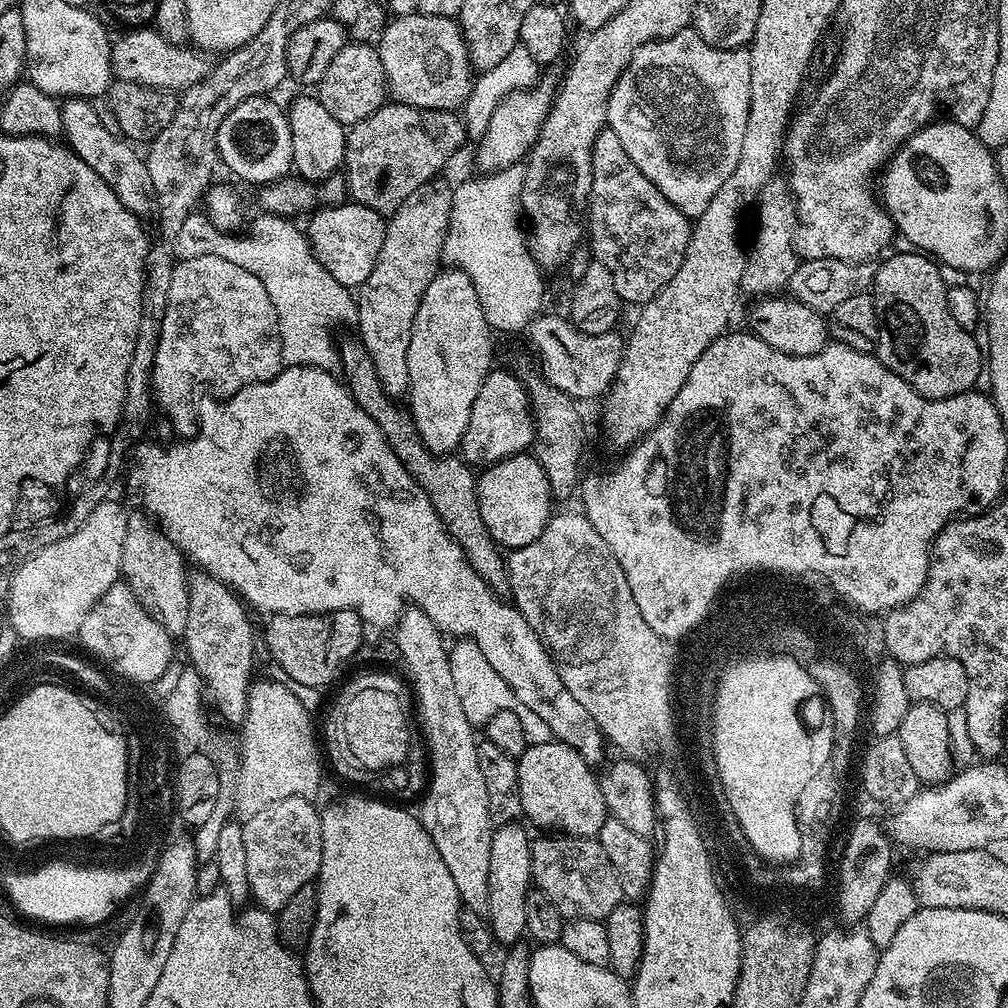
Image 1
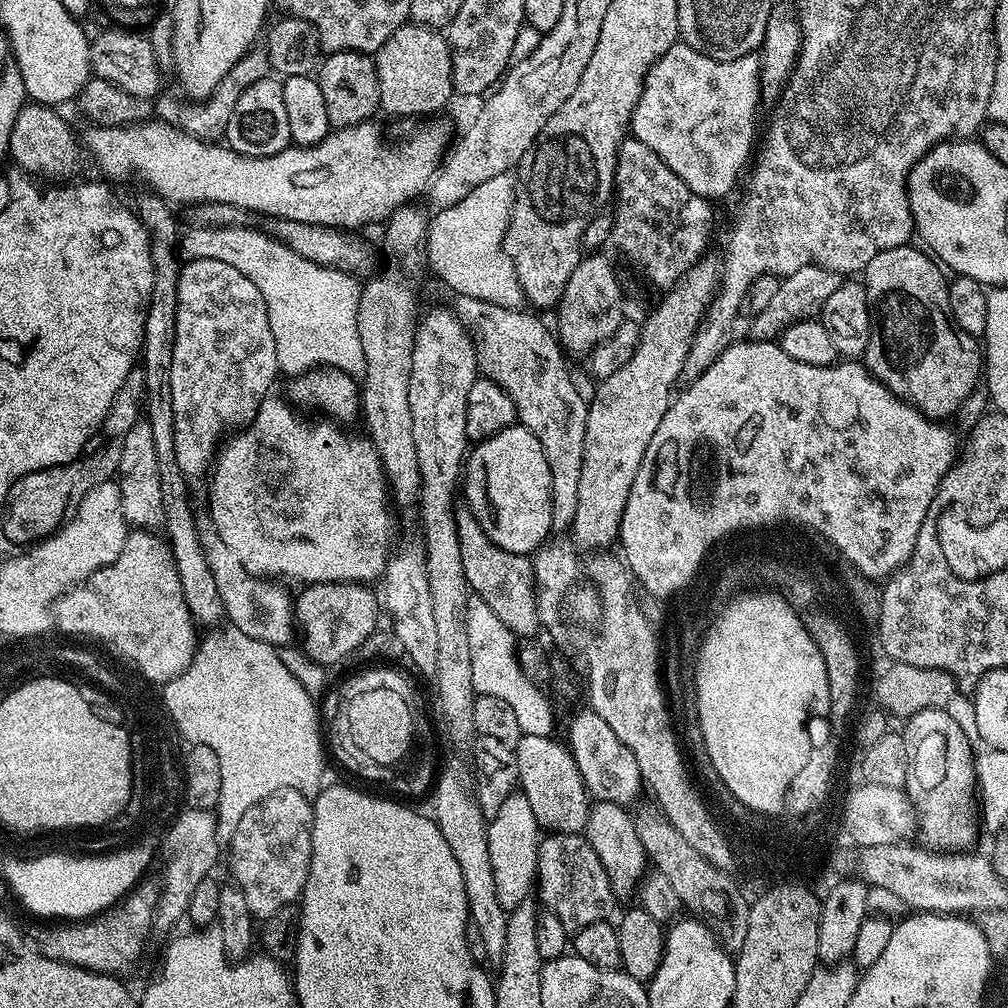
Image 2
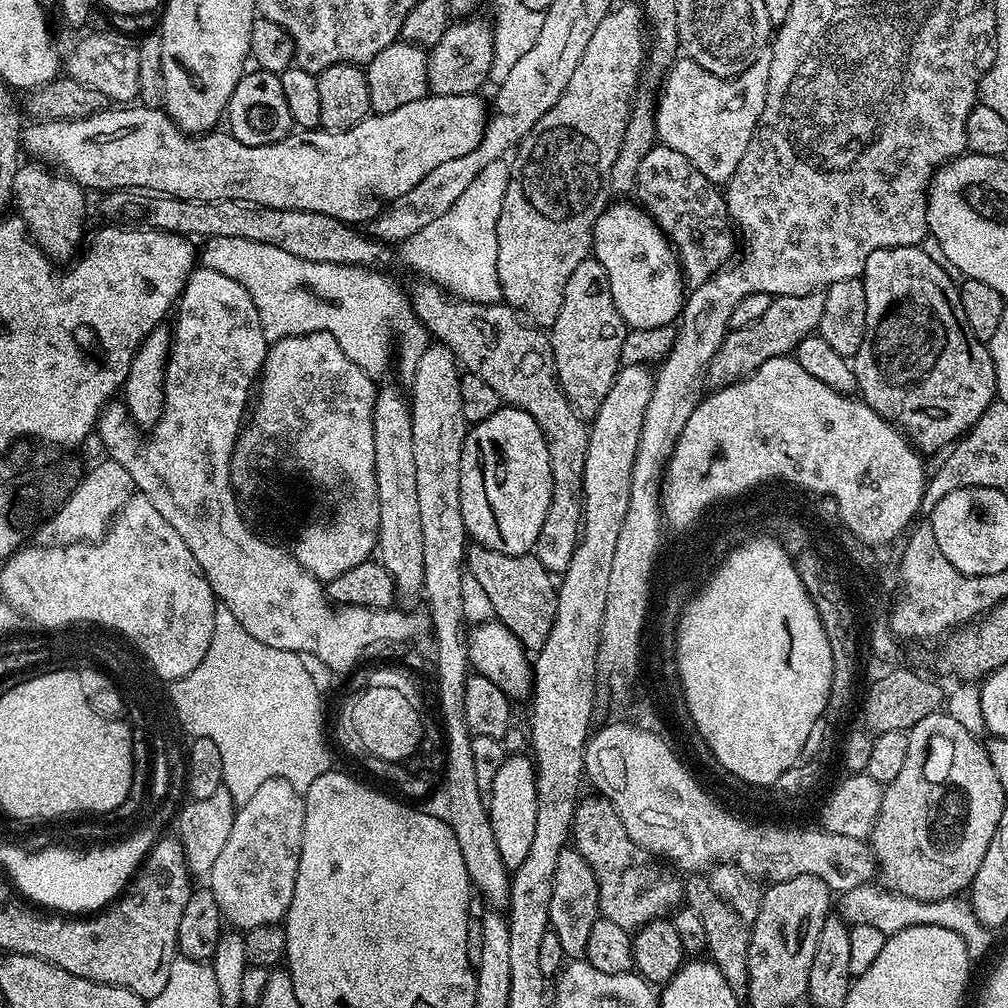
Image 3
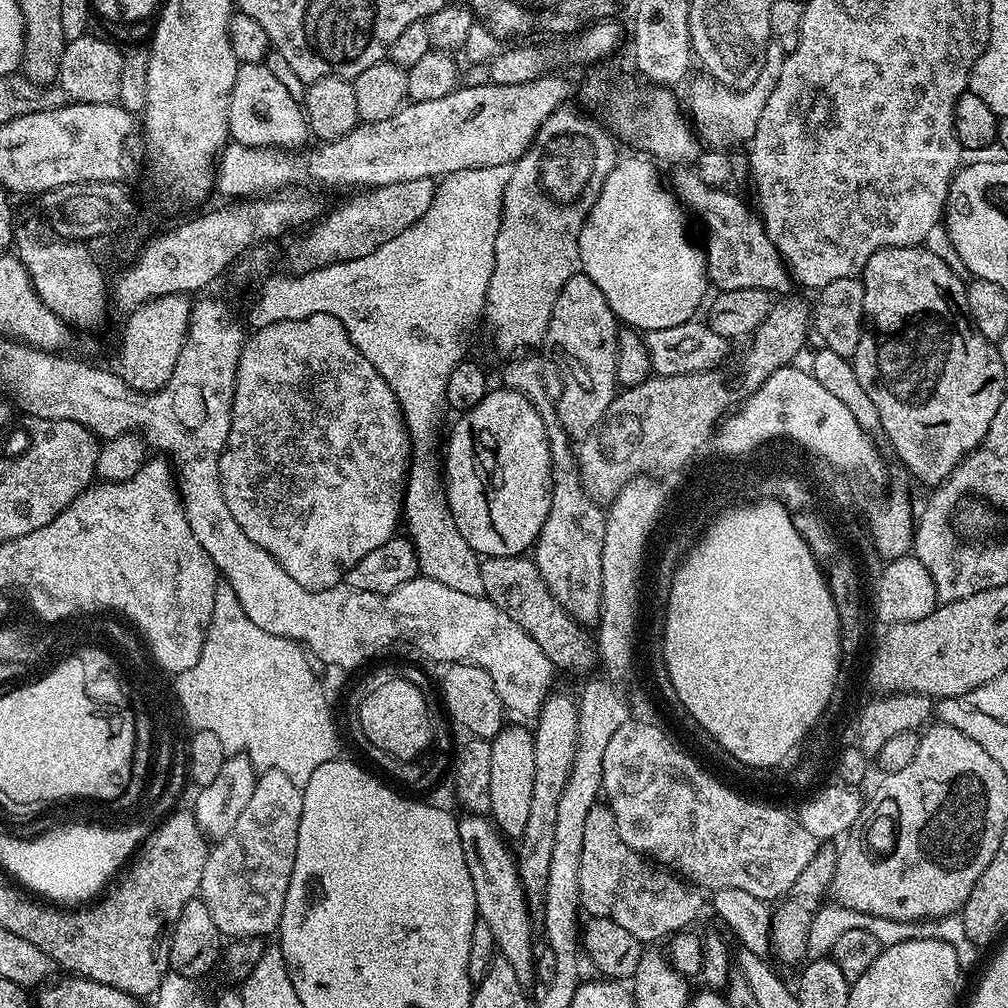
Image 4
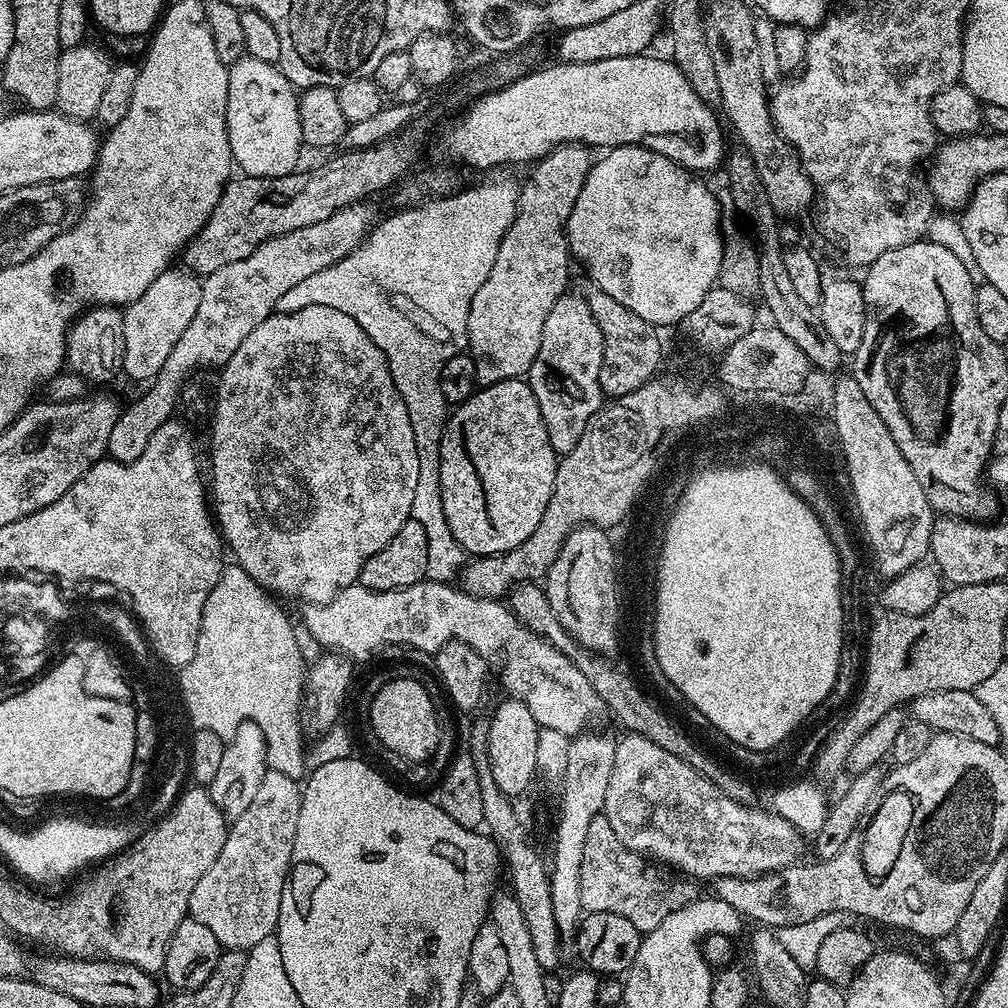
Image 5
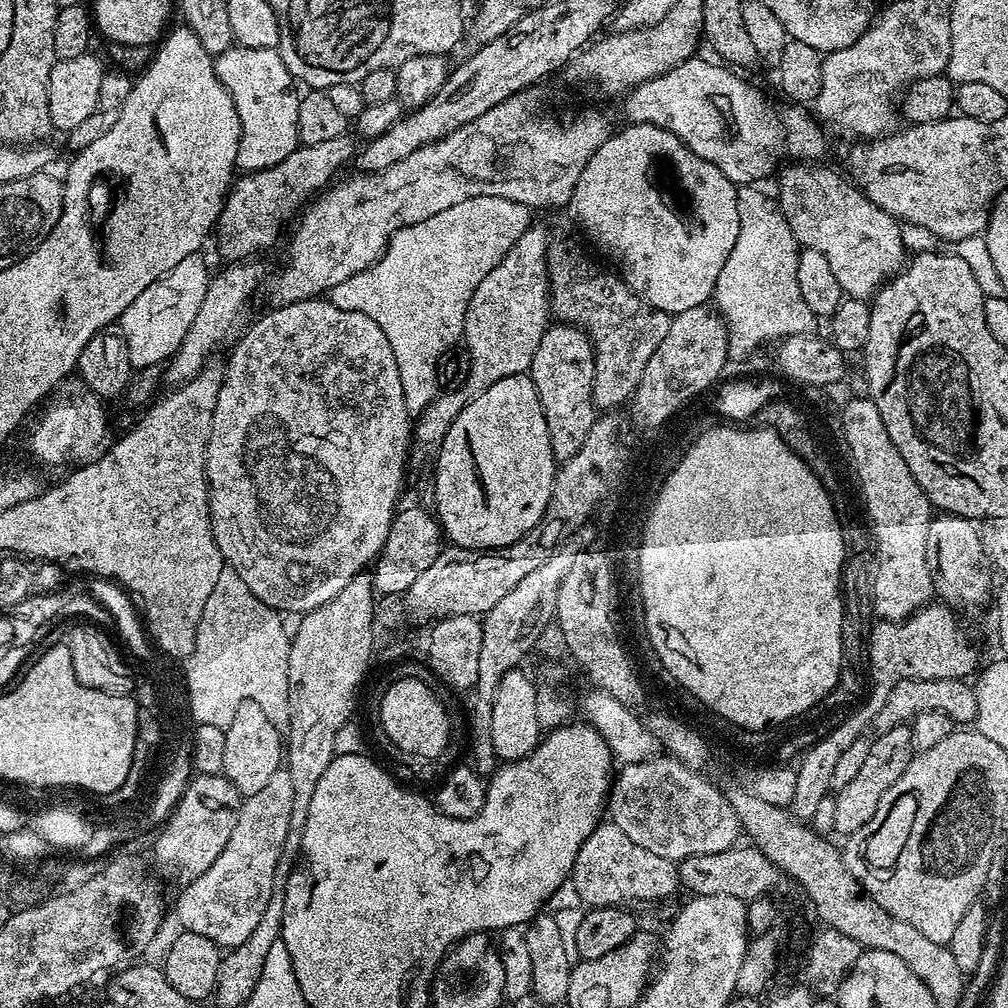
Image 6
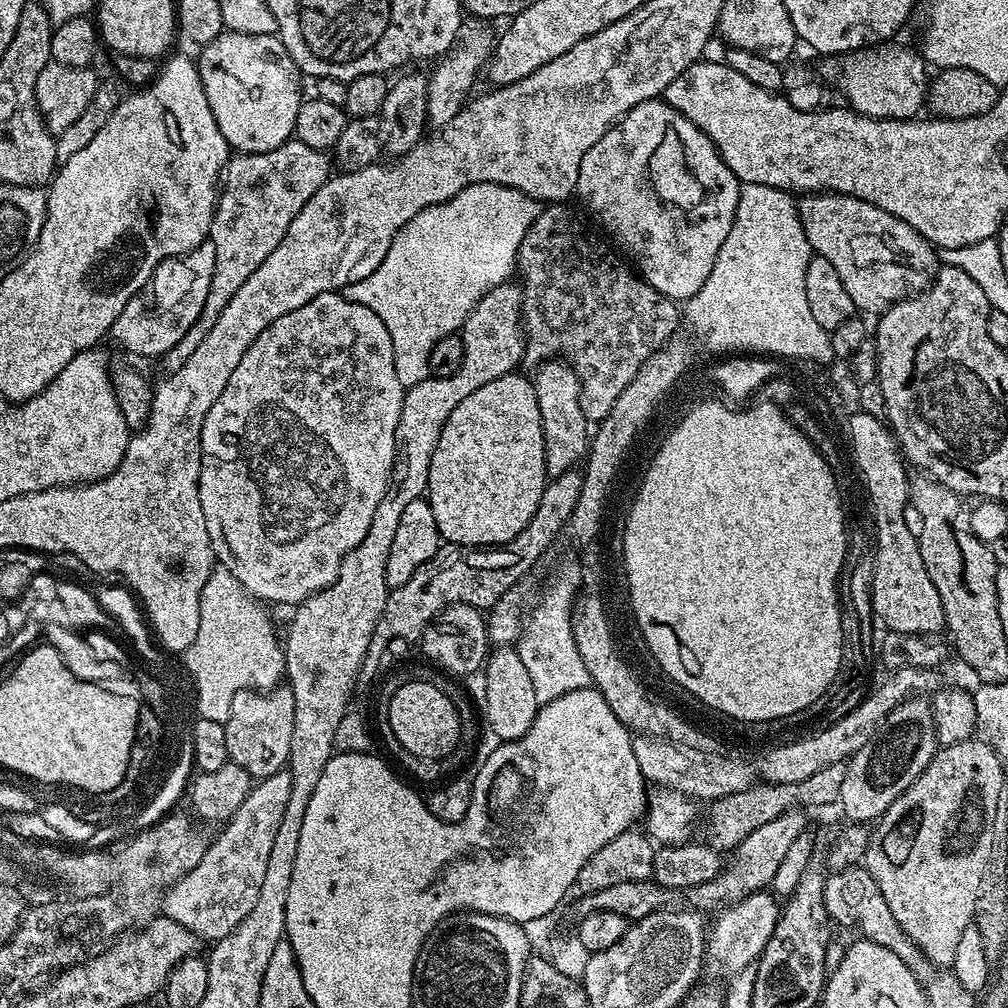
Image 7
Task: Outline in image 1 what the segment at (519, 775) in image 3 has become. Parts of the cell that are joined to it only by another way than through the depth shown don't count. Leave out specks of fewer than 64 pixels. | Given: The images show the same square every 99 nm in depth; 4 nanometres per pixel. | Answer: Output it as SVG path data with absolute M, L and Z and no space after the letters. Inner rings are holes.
M520 822L499 825L493 831L490 842L490 898L486 919L492 927L492 938L497 945L519 945L520 936L526 933L526 898L533 891L534 883L531 868L532 840L522 825Z

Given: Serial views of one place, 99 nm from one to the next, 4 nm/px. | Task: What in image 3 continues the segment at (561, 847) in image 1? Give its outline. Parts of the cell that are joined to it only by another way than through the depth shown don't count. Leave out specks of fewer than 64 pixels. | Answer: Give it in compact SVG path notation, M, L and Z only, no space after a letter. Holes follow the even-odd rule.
M573 847L564 848L558 858L555 870L554 894L551 895L550 920L551 931L558 934L565 959L569 961L584 959L587 939L590 938L591 927L600 918L597 879L589 864Z

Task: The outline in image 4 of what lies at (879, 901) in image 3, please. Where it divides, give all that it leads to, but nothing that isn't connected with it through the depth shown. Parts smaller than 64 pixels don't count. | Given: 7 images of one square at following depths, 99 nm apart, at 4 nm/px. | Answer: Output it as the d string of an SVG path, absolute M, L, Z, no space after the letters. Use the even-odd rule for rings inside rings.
M824 902L816 911L816 918L810 926L808 956L813 960L827 957L831 953L834 942L838 942L838 937L841 934L847 934L849 930L866 930L874 934L874 938L878 938L881 949L898 946L898 942L914 940L946 942L946 946L952 946L954 954L958 954L958 962L964 970L975 966L981 952L977 944L970 942L970 937L966 934L966 925L959 914L940 916L936 920L899 920L898 918L882 918L878 914L862 914L862 910L850 910L835 902Z

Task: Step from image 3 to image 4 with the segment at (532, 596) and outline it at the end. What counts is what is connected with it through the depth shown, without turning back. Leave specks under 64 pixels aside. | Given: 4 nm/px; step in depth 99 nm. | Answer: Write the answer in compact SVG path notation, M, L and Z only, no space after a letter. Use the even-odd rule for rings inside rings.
M524 554L486 556L480 561L480 569L484 595L490 602L494 602L494 606L498 606L498 610L502 610L502 614L514 618L514 622L518 622L518 626L522 626L522 630L526 630L526 634L538 642L538 646L542 646L542 654L546 654L546 658L550 658L557 669L588 674L597 667L593 633L587 627L577 624L554 598L554 594L546 590L546 582L542 582L542 574L535 559Z

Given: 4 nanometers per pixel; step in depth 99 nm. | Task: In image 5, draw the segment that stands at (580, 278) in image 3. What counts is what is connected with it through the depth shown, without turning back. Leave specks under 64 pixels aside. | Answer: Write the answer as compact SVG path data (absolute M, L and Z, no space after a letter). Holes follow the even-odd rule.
M583 295L559 296L550 306L550 314L546 314L546 322L542 326L542 342L538 346L536 361L530 366L527 381L534 390L534 398L538 398L538 410L542 410L542 422L546 422L546 434L550 438L550 446L557 457L570 454L574 446L578 446L578 438L586 430L590 418L600 411L606 397L600 389L600 367L604 361L604 339L602 330L598 330L598 322L594 322L594 314L590 314L590 306ZM552 372L560 376L560 384L552 381Z

